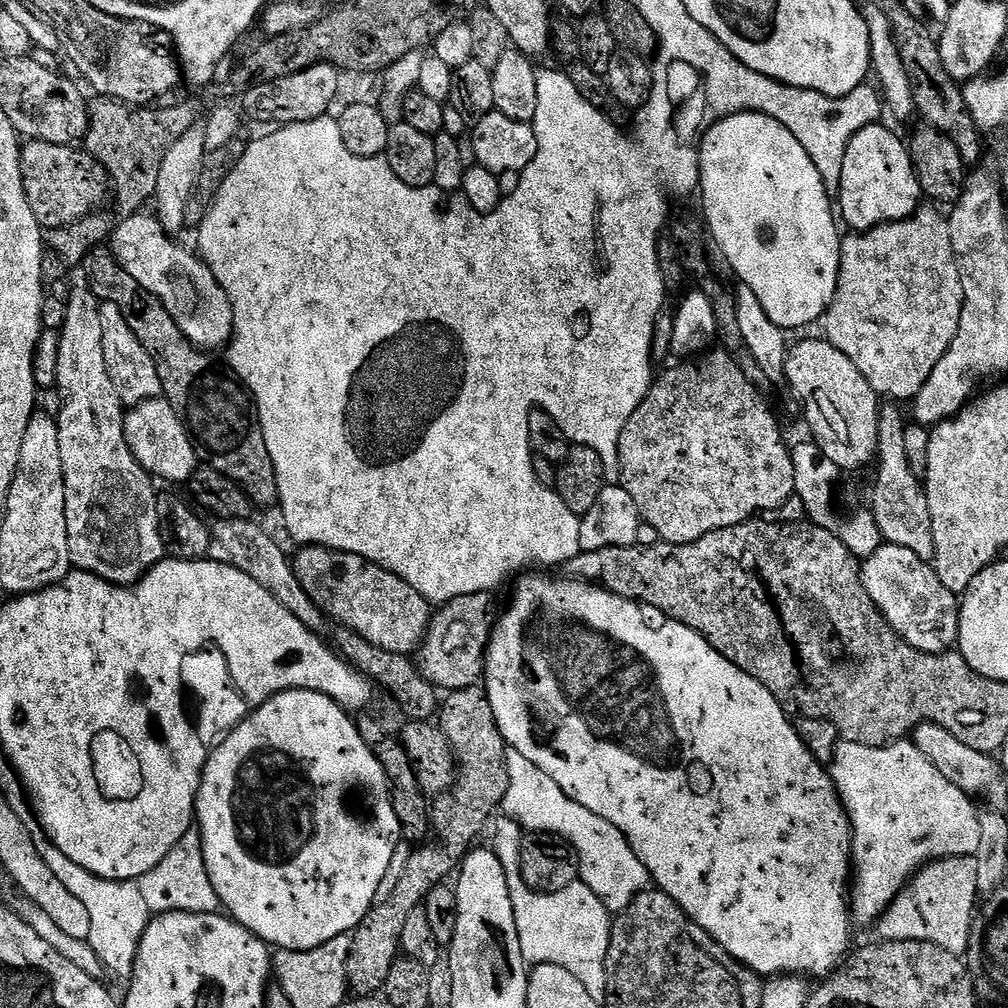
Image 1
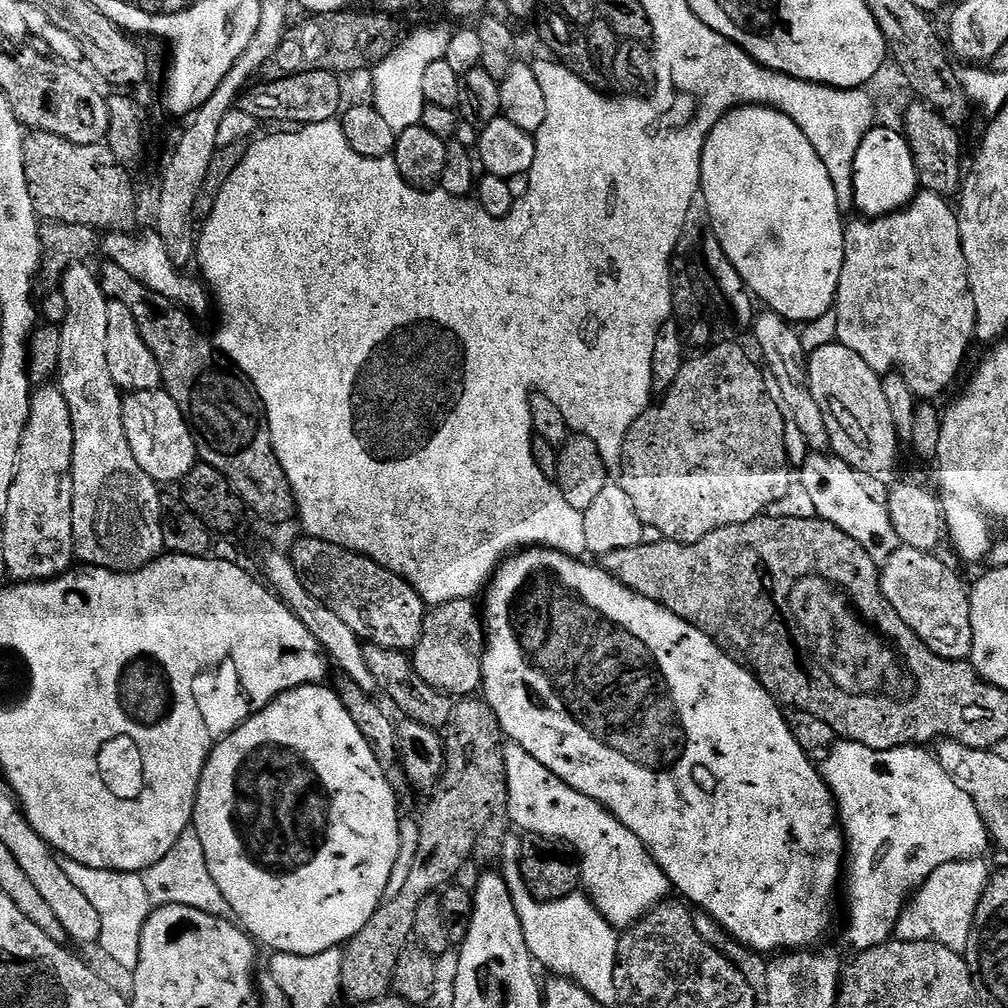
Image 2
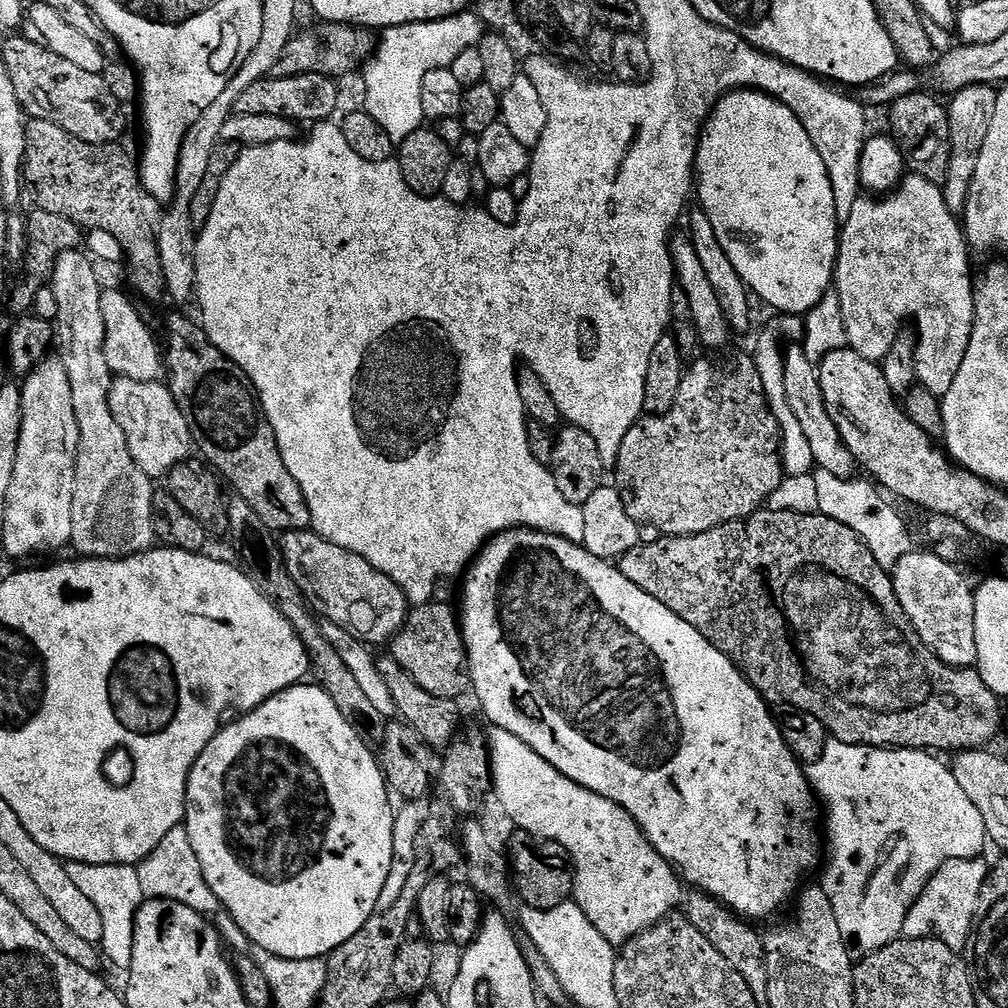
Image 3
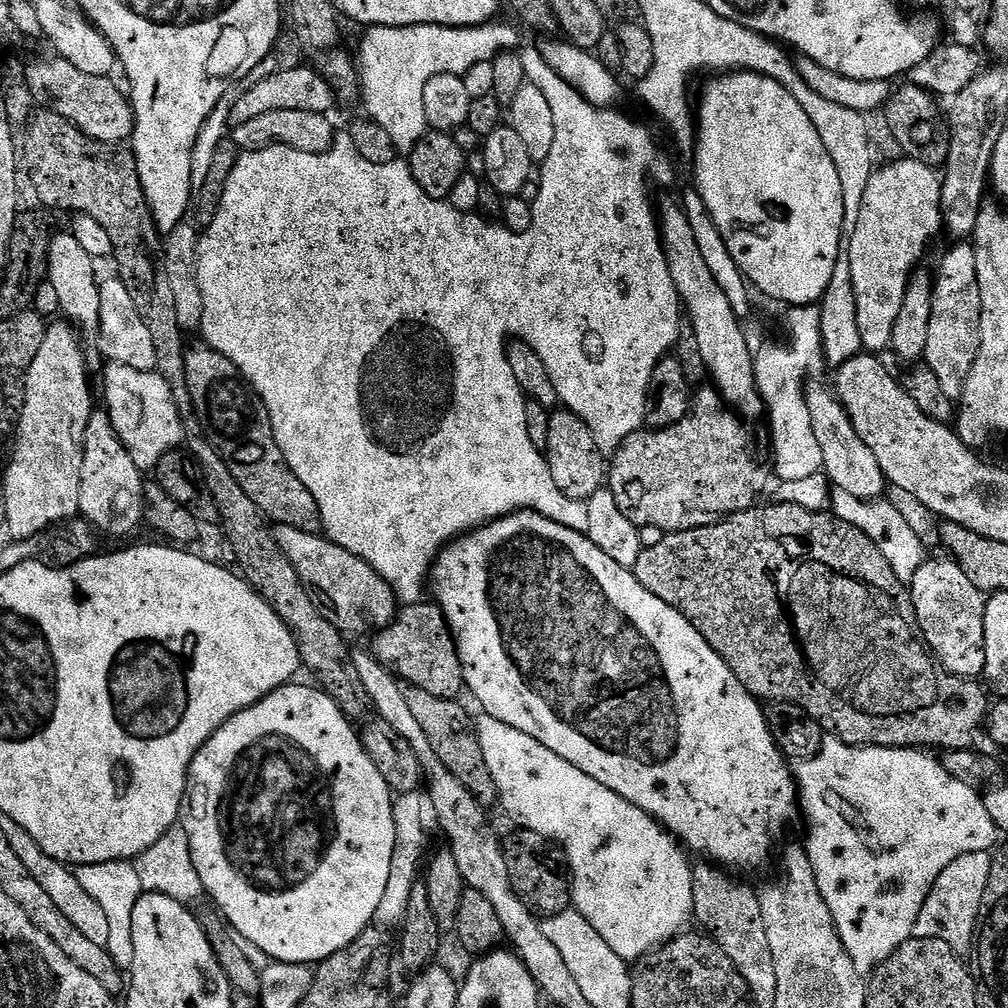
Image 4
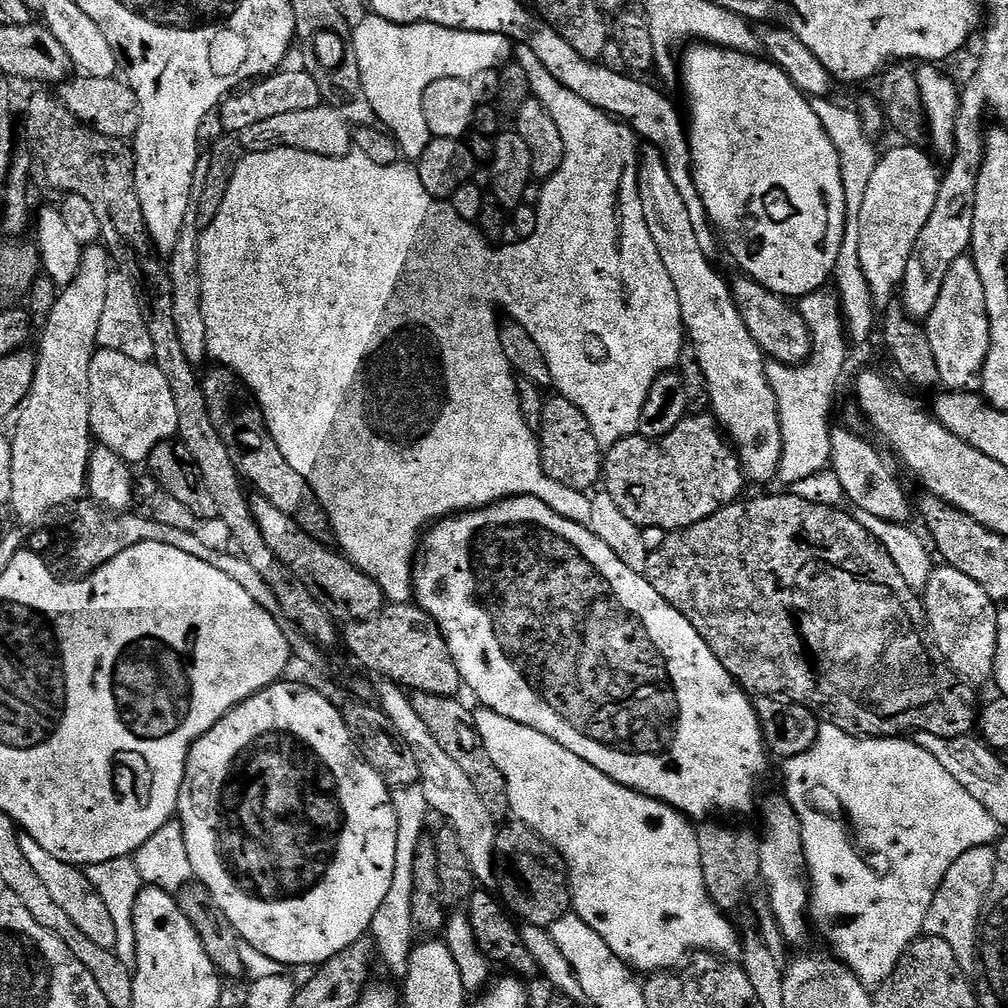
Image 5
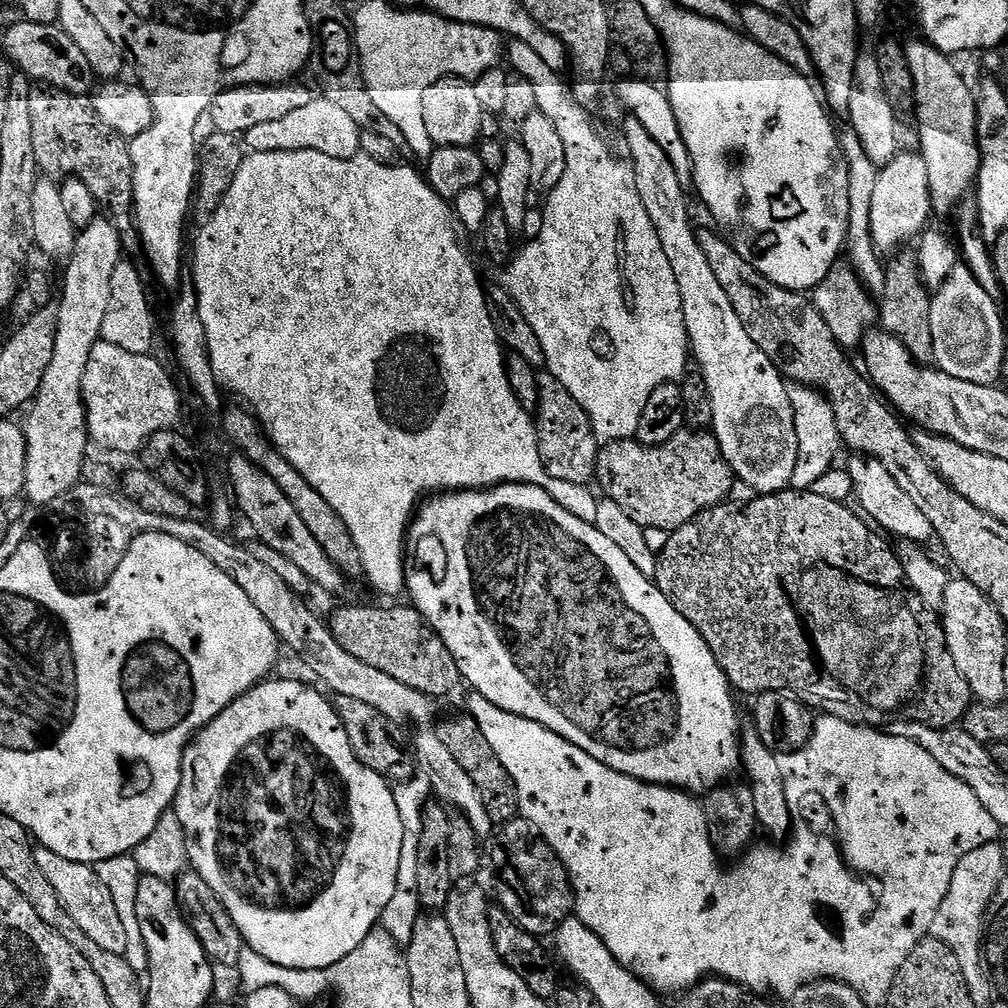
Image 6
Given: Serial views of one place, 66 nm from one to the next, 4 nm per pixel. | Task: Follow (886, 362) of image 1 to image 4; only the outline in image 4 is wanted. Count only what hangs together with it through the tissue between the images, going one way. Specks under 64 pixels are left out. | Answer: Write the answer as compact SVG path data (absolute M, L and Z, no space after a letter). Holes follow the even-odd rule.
M899 159L873 171L866 194L862 194L858 222L850 225L846 236L846 258L850 262L854 286L858 334L864 348L872 354L883 353L883 348L889 347L908 280L918 264L916 260L923 256L926 242L942 230L941 173L918 160ZM960 242L940 260L940 269L934 272L932 313L929 341L923 359L938 378L942 390L950 398L959 397L961 389L974 364L980 345L980 315L982 298L978 298L978 262L974 262L971 243Z

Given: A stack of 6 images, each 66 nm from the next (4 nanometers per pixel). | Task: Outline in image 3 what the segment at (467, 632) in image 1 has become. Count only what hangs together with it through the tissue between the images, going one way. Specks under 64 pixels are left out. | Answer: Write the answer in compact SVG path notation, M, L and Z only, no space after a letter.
M433 602L430 604L417 604L411 609L402 626L402 630L390 641L390 655L396 659L398 666L426 690L426 694L434 694L434 698L446 698L447 700L459 701L460 695L470 688L468 674L468 651L464 649L464 634L460 630L460 618L455 607L448 604Z

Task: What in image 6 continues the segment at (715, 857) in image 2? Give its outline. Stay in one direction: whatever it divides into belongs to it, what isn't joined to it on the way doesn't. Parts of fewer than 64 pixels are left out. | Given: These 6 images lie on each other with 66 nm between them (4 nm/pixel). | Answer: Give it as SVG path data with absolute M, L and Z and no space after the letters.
M495 484L492 488L433 495L419 505L408 526L404 549L404 583L407 595L412 595L411 603L424 615L433 632L437 632L442 642L446 642L446 650L454 654L454 662L458 662L463 683L469 684L467 687L471 691L482 694L486 702L494 702L494 706L510 714L530 718L530 722L546 726L554 734L566 738L566 742L586 750L590 758L598 758L598 762L610 766L610 770L618 770L647 784L667 784L670 788L693 794L707 794L731 781L735 777L732 775L741 771L742 723L736 713L737 697L728 682L728 675L718 666L702 634L698 634L694 625L678 614L666 594L662 594L659 586L626 558L621 547L610 542L595 524L582 522L582 518L570 514L570 510L554 502L546 490L533 484Z

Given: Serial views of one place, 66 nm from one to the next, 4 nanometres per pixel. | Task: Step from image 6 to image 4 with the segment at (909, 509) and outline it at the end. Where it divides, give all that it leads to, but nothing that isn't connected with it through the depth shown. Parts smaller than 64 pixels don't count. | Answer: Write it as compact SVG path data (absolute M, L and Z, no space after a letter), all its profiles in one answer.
M809 383L804 389L806 406L810 410L814 434L822 446L823 474L831 480L833 489L841 488L848 494L854 494L859 500L878 500L885 495L886 481L878 458L870 454L870 446L858 438L850 422L848 412L836 399L833 389L824 384Z

